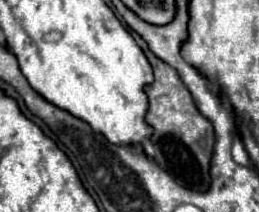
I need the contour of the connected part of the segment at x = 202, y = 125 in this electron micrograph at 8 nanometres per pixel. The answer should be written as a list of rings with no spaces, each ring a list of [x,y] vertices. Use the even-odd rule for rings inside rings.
[[[131,31],[131,35],[139,43],[139,47],[145,51],[145,55],[153,67],[153,77],[155,77],[153,83],[145,87],[145,93],[149,99],[149,109],[145,113],[145,121],[147,121],[147,125],[153,127],[153,133],[151,133],[151,145],[155,147],[153,157],[161,165],[161,169],[165,169],[179,185],[195,189],[195,191],[205,191],[211,181],[209,161],[211,161],[213,143],[215,143],[213,127],[197,111],[197,107],[191,99],[191,93],[179,79],[177,71],[171,65],[167,65],[165,61],[161,61],[159,57],[155,57],[149,51],[147,43],[135,31]]]

